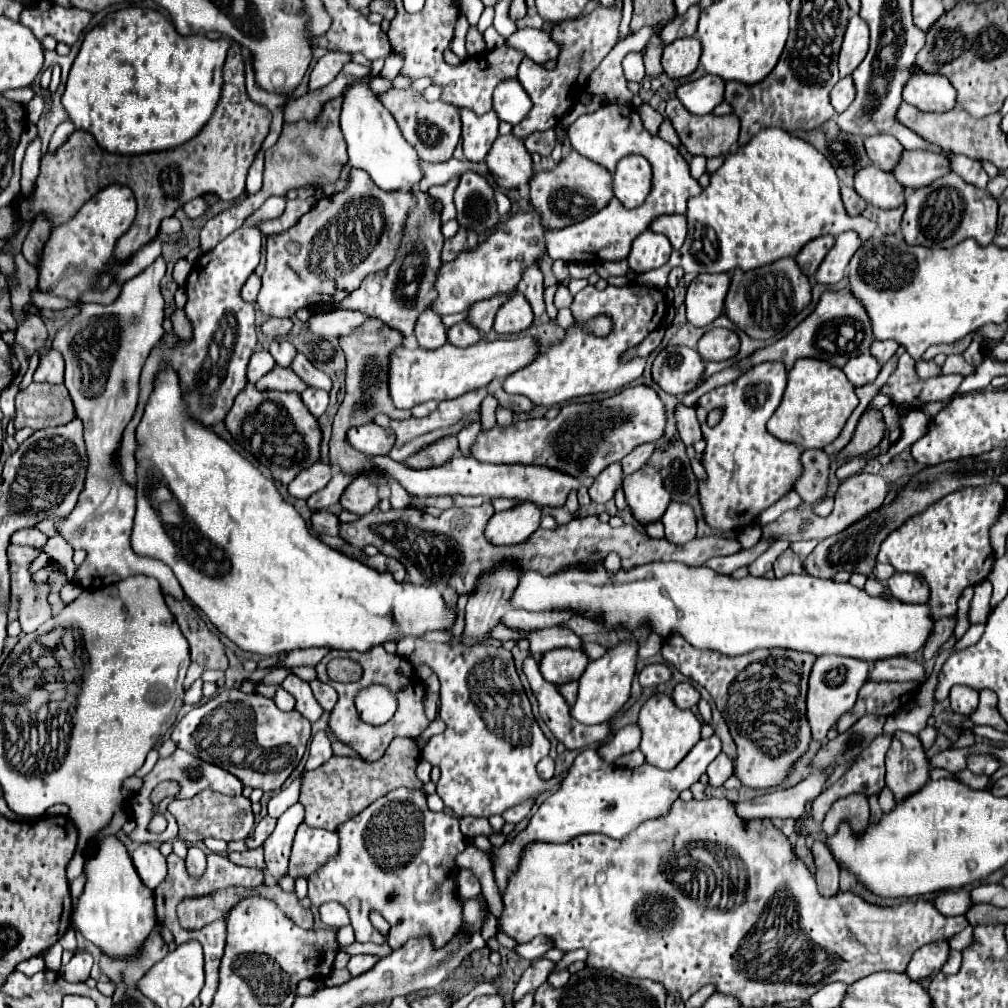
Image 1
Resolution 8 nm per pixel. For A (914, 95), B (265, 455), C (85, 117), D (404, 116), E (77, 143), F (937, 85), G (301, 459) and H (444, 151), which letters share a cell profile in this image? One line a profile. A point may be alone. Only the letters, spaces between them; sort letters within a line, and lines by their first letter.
A F
B G
C
D H
E

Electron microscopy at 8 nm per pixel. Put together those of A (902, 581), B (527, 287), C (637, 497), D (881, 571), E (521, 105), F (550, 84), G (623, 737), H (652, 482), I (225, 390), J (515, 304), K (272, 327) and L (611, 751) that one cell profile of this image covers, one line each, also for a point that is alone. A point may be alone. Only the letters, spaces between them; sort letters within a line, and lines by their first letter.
A
B
C H
D
E
F
G L
I
J
K

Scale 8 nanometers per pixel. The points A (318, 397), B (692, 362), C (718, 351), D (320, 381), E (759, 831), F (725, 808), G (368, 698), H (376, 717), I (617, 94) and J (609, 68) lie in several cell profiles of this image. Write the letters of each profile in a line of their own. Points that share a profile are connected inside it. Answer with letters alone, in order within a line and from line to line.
A
B
C
D
E F
G H
I J

